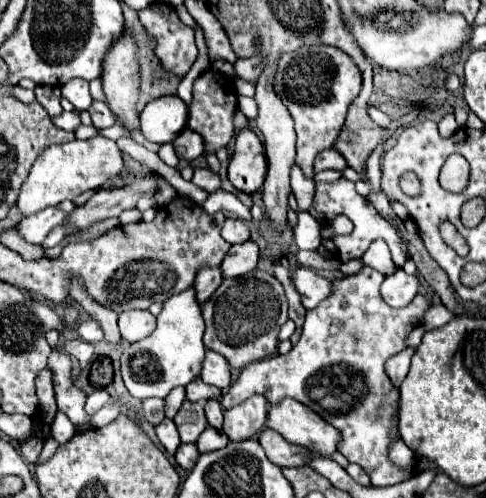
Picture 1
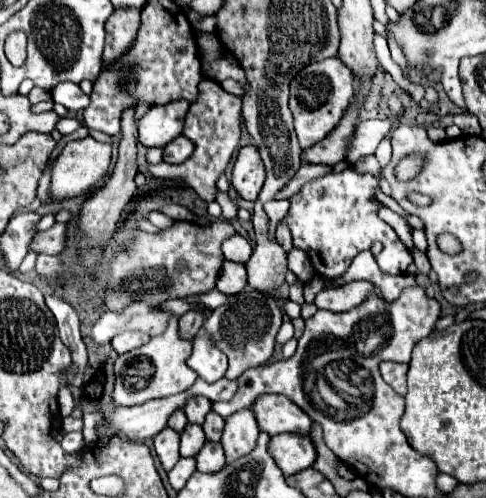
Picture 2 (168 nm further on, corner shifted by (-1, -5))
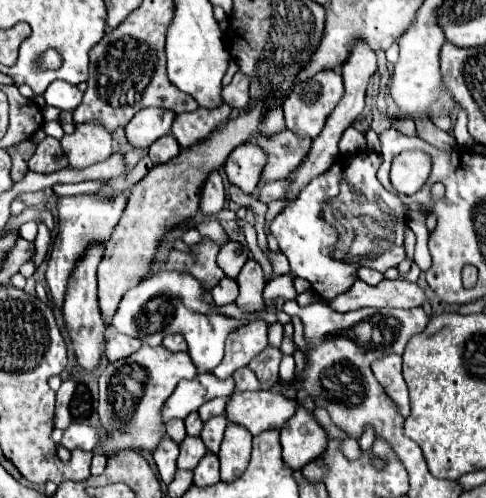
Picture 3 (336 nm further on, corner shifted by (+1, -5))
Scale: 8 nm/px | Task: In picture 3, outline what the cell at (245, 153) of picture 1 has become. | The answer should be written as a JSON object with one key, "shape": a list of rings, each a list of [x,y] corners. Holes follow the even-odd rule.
{"shape":[[[246,142],[246,144],[240,144],[238,148],[234,148],[224,164],[230,184],[252,194],[258,186],[258,178],[266,166],[266,160],[268,160],[268,156],[258,144]]]}

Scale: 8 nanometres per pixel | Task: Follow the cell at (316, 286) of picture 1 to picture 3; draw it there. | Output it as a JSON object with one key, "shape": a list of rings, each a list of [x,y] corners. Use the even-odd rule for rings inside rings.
{"shape":[[[402,278],[382,280],[378,286],[368,286],[358,280],[348,294],[340,294],[328,302],[338,312],[350,312],[364,306],[372,308],[418,308],[426,302],[426,294],[416,282],[408,282]]]}

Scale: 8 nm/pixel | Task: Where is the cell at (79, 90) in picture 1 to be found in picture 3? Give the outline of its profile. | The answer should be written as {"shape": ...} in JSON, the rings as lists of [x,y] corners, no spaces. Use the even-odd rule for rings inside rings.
{"shape":[[[62,80],[52,82],[44,92],[46,104],[60,110],[74,110],[80,104],[80,98],[82,98],[82,92],[76,86],[66,84]]]}

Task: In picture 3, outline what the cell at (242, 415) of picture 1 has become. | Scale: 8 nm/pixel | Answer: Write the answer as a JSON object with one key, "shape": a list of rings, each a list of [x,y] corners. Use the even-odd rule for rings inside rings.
{"shape":[[[230,422],[218,452],[222,482],[232,482],[240,478],[240,474],[246,470],[246,462],[250,460],[250,450],[252,450],[252,434]]]}

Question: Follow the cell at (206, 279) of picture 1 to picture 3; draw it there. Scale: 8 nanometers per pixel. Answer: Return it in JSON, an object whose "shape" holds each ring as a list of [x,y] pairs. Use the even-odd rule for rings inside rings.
{"shape":[[[172,334],[172,336],[168,336],[168,338],[164,338],[164,342],[162,342],[162,346],[166,348],[166,350],[170,350],[170,352],[186,352],[186,342],[176,334]]]}

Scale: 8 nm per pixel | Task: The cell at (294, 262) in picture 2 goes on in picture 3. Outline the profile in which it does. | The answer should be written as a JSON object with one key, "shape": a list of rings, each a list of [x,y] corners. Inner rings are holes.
{"shape":[[[290,274],[272,278],[272,280],[266,284],[266,288],[264,288],[264,300],[266,300],[266,302],[272,302],[272,300],[278,298],[278,296],[282,296],[282,298],[286,298],[286,300],[296,298],[298,294],[296,294],[296,290],[294,290],[292,280],[294,280],[294,278],[292,278]]]}

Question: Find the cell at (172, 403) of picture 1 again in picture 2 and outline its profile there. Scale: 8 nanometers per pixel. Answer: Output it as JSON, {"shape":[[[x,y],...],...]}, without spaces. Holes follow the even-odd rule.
{"shape":[[[176,410],[170,418],[168,418],[168,426],[172,428],[172,430],[176,430],[176,432],[182,432],[184,430],[184,426],[186,426],[186,414],[184,414],[184,410]]]}

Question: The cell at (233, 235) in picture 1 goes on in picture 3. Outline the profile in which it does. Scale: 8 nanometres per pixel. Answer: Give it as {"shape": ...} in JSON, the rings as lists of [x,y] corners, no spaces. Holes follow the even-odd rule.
{"shape":[[[228,242],[218,252],[218,266],[224,270],[224,274],[232,280],[238,278],[242,266],[248,260],[248,250],[238,242]]]}

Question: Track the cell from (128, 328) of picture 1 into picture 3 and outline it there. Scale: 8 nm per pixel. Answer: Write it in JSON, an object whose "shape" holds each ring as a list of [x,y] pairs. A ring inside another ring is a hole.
{"shape":[[[110,334],[106,340],[106,358],[108,362],[116,362],[122,358],[128,358],[130,354],[138,352],[142,346],[140,340],[126,336],[126,334]]]}

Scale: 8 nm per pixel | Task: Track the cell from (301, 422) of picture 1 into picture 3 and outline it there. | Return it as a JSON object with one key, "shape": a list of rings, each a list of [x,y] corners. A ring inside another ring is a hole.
{"shape":[[[256,390],[232,394],[224,416],[228,422],[244,426],[252,436],[258,436],[270,428],[282,428],[282,424],[296,412],[296,402],[284,398],[274,390]]]}

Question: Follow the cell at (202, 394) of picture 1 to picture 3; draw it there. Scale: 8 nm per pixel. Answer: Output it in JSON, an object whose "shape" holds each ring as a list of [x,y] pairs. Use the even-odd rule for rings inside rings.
{"shape":[[[192,412],[184,422],[186,422],[186,434],[188,436],[200,436],[200,432],[202,432],[202,420],[200,420],[198,412]]]}

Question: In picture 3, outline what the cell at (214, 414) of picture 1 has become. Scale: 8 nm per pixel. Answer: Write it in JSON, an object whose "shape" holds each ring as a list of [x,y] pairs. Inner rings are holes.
{"shape":[[[222,416],[210,418],[210,420],[204,424],[204,430],[202,430],[200,438],[202,438],[202,442],[206,444],[208,452],[218,454],[218,448],[220,448],[220,442],[222,442],[222,436],[224,436],[224,430],[226,430],[226,424],[228,424],[228,420],[224,420]]]}

